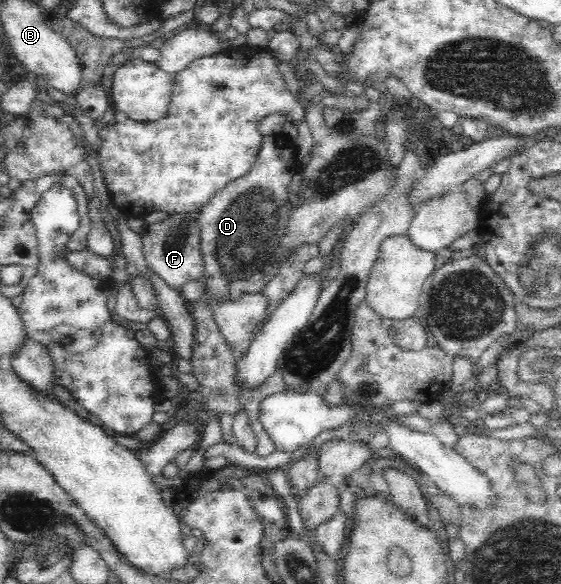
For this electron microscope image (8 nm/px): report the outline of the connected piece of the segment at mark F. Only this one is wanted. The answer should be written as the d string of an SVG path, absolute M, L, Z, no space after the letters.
M185 214L169 215L162 222L146 225L140 234L142 252L149 269L160 276L172 289L179 291L184 284L199 278L204 272L201 231L197 227L197 220L185 220L185 218Z

